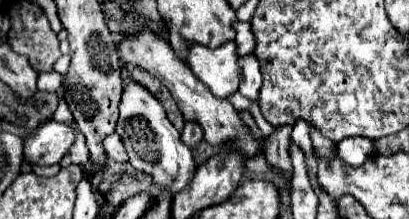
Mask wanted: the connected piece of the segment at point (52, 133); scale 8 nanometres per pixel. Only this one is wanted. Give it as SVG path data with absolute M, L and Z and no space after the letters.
M51 119L35 135L25 139L25 161L37 165L59 163L75 143L75 135L77 129L73 125Z

